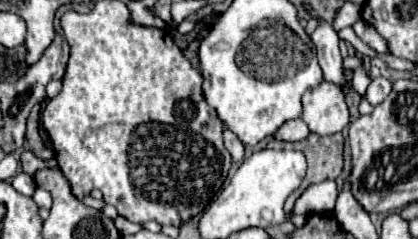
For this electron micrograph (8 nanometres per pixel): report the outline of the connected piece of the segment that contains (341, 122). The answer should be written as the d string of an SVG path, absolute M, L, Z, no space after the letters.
M322 82L316 88L310 88L304 98L304 112L302 120L308 124L310 132L326 136L342 132L342 128L348 124L350 112L344 102L344 94L340 86L334 86L332 82Z

